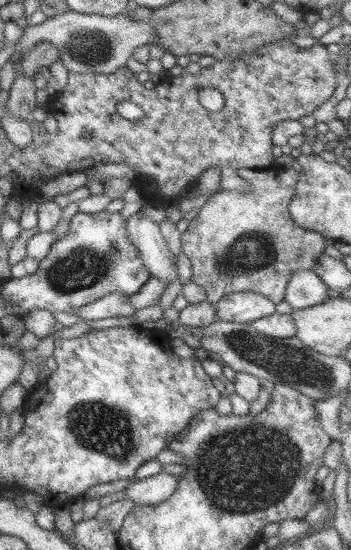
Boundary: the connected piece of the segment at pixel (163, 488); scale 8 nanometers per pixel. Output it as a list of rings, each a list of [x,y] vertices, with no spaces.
[[[160,471],[150,477],[129,483],[119,492],[118,497],[122,496],[124,499],[129,499],[137,506],[155,505],[171,496],[171,492],[177,486],[177,480],[179,477]]]

